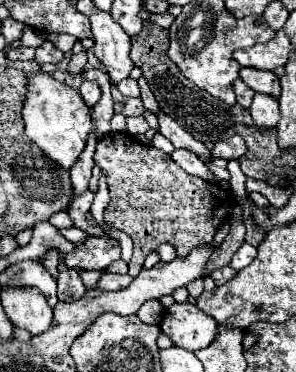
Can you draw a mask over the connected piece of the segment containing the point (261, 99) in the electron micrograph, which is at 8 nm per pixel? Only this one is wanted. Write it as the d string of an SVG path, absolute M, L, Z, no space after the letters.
M257 93L253 97L253 105L249 107L251 111L251 117L255 121L257 127L263 127L263 129L271 129L277 125L279 121L279 105L273 97L269 95L263 95L263 93Z

